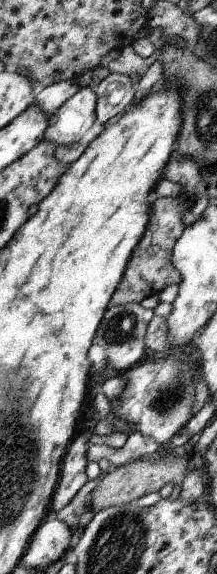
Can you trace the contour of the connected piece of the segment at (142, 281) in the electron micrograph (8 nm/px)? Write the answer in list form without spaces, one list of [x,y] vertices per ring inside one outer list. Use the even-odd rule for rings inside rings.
[[[185,193],[177,197],[155,199],[155,205],[151,205],[147,229],[132,253],[131,261],[119,283],[119,289],[113,293],[113,299],[111,299],[113,306],[127,305],[131,302],[140,303],[151,295],[158,295],[165,287],[181,281],[181,273],[172,262],[172,251],[175,242],[186,228],[183,224],[183,215],[185,211],[190,211],[193,202],[194,199]]]

